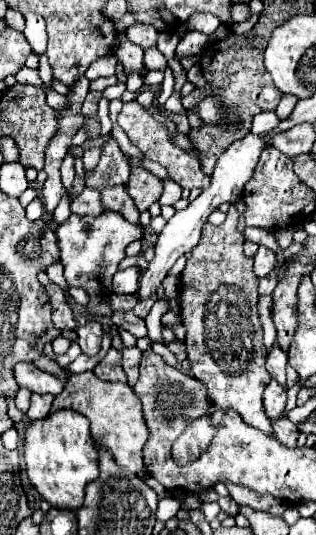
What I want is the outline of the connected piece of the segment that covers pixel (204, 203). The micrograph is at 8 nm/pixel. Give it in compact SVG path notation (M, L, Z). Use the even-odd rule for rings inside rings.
M249 134L245 136L243 140L237 140L233 142L217 160L215 164L215 172L211 176L211 184L209 188L205 188L185 210L177 212L167 224L165 228L159 232L159 238L157 238L157 244L155 244L155 258L153 262L149 264L149 268L141 274L141 286L139 286L139 300L145 300L149 296L155 294L155 290L161 286L163 278L169 274L171 266L177 262L179 256L183 256L185 252L189 252L201 238L201 228L207 220L207 216L223 202L231 202L235 204L237 200L243 198L243 188L247 184L247 180L253 176L255 172L255 166L259 162L259 156L263 152L263 148L267 148L267 140L261 138L261 136L255 136L255 134Z

